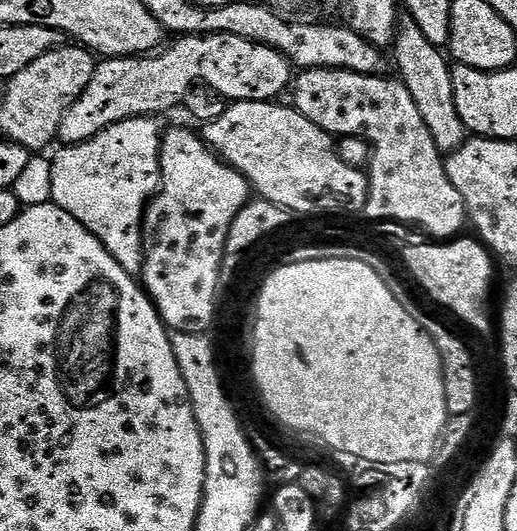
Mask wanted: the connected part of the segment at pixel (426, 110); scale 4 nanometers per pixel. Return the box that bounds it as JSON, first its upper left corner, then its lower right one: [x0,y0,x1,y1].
[392,16,468,155]

